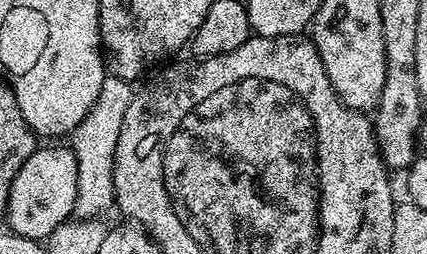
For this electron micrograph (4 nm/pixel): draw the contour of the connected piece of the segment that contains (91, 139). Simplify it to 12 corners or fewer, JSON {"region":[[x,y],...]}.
{"region":[[102,81],[68,142],[76,156],[74,214],[115,205],[114,157],[132,93]]}

